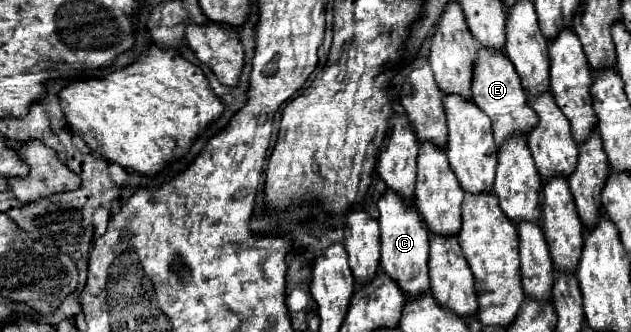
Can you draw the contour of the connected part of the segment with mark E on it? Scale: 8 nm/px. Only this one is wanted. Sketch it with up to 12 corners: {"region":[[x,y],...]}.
{"region":[[479,51],[473,103],[491,117],[497,147],[537,125],[517,71]]}

